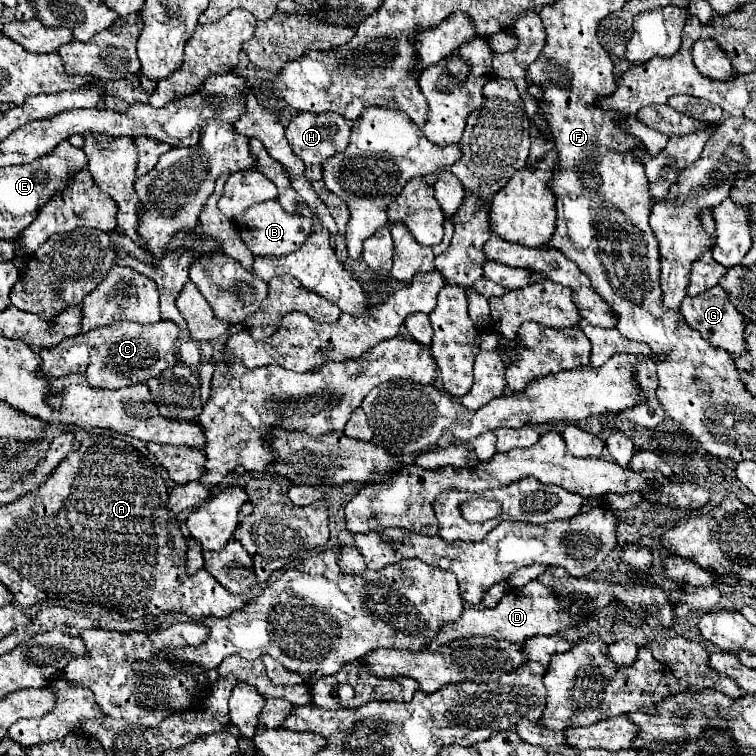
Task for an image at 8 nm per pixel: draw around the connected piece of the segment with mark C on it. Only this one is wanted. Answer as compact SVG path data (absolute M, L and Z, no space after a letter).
M116 322L108 328L96 328L86 334L64 338L52 348L42 348L40 370L48 376L66 376L82 372L96 388L118 390L122 386L146 382L156 374L178 364L178 338L180 328L174 322L158 322L154 326L142 326L136 322Z

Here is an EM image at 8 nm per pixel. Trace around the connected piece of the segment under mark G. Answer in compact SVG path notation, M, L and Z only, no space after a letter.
M714 286L712 290L706 290L704 294L696 296L696 298L690 298L686 296L682 300L682 306L680 306L680 312L686 320L686 324L694 330L700 332L700 336L704 340L708 340L712 346L716 348L724 348L728 354L732 356L744 356L746 354L746 340L744 340L744 330L746 330L746 318L734 308L734 304L730 302L728 294L720 288L720 286Z

